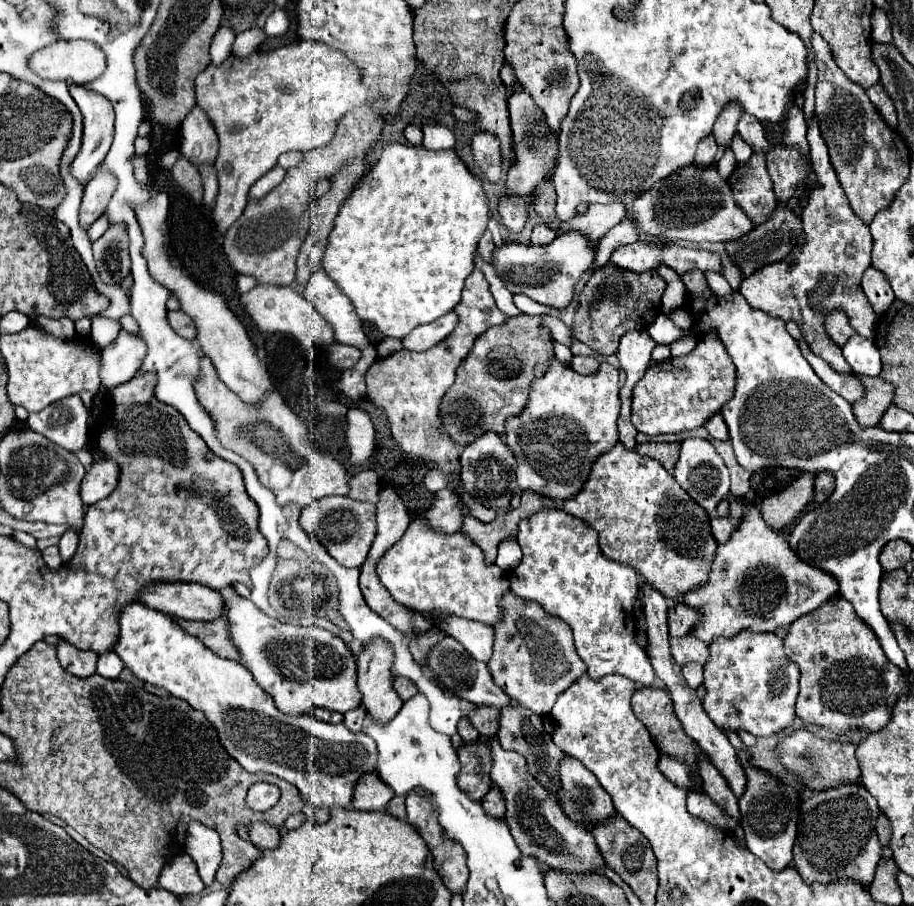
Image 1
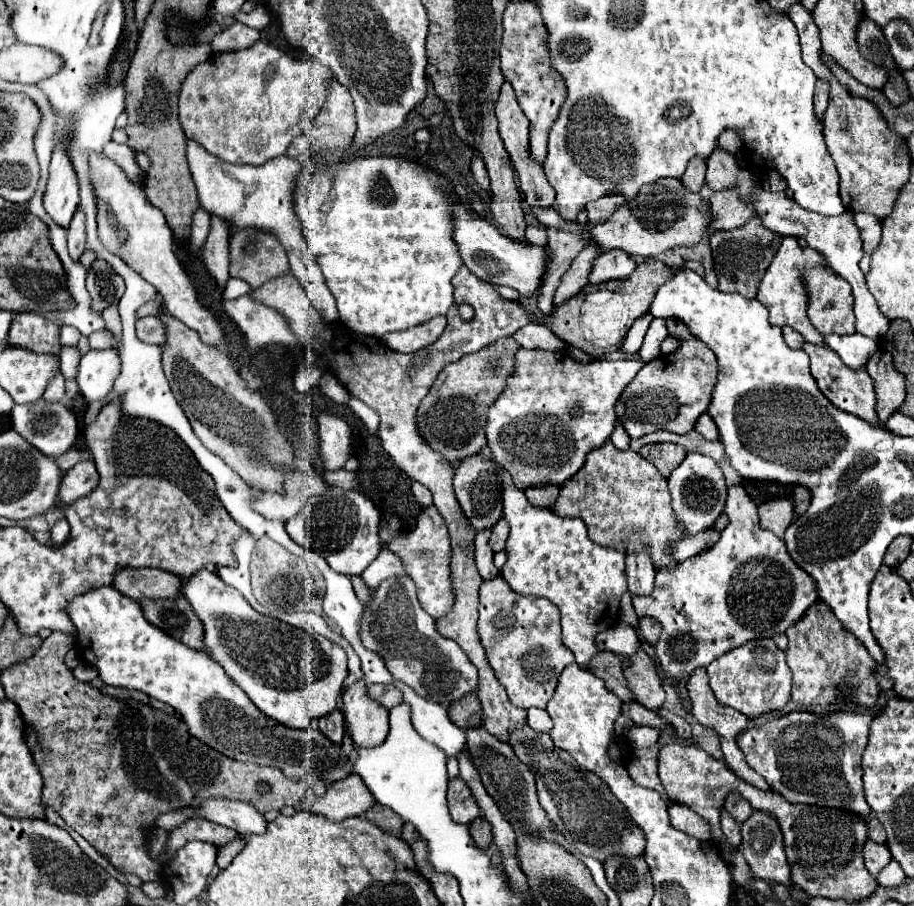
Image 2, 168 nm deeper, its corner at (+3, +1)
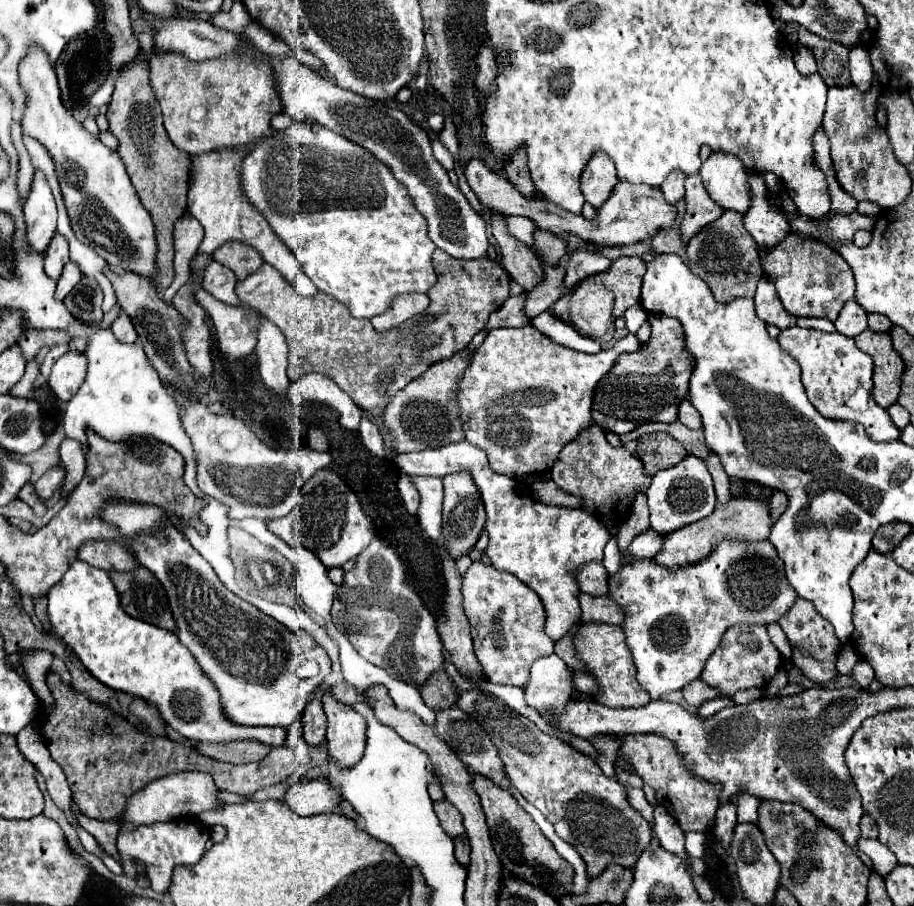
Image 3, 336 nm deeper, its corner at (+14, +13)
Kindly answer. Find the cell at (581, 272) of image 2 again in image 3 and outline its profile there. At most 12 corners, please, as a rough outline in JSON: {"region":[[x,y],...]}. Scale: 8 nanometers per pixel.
{"region":[[546,266],[542,286],[528,292],[528,320],[552,308],[564,294],[564,266]]}

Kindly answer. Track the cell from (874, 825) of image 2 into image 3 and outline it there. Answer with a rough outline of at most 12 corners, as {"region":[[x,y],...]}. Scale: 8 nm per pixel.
{"region":[[870,814],[862,816],[862,838],[878,838],[878,826]]}

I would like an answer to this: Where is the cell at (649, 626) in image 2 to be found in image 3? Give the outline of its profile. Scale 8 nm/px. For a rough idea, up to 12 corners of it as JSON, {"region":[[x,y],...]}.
{"region":[[578,594],[582,622],[620,626],[620,608],[608,596]]}

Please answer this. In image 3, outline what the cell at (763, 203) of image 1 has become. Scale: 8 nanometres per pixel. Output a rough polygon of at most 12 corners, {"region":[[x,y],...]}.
{"region":[[698,174],[686,178],[684,244],[722,210],[708,198]]}

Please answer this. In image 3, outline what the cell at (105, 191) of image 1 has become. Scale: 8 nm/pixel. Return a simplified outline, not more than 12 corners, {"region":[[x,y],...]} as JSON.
{"region":[[54,236],[44,256],[46,276],[58,282],[68,242]]}

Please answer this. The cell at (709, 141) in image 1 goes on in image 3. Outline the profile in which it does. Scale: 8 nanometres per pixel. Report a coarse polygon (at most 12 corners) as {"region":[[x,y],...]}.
{"region":[[670,174],[660,186],[668,204],[684,196],[684,176]]}

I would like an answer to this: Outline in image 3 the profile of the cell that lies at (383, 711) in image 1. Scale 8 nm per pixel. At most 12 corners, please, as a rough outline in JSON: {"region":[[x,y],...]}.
{"region":[[328,690],[328,756],[338,768],[360,762],[364,718]]}

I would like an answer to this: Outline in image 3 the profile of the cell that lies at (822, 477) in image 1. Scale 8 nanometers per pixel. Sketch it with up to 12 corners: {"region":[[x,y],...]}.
{"region":[[774,492],[770,518],[776,522],[788,506],[784,492]]}

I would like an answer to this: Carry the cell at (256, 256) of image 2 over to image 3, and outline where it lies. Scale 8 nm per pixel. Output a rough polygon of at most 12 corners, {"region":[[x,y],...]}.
{"region":[[224,242],[212,258],[230,268],[238,280],[264,264],[242,242]]}

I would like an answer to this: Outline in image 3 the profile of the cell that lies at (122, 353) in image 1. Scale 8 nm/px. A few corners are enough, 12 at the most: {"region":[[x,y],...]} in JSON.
{"region":[[66,352],[52,366],[50,390],[68,402],[84,380],[82,352]]}

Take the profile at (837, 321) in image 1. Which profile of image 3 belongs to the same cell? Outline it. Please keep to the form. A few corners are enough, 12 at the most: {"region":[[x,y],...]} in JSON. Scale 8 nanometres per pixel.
{"region":[[790,232],[760,248],[786,312],[834,322],[856,296],[836,250]]}

